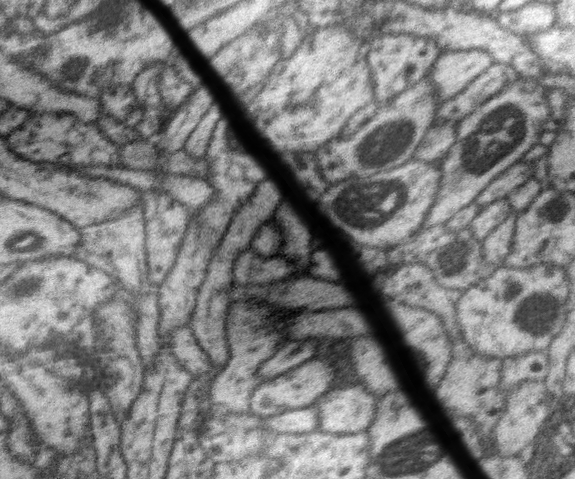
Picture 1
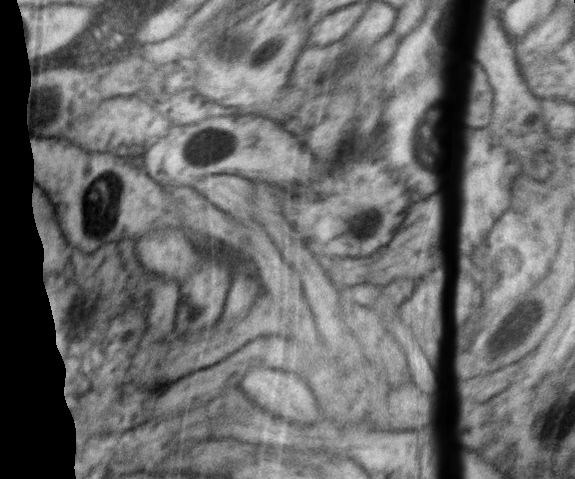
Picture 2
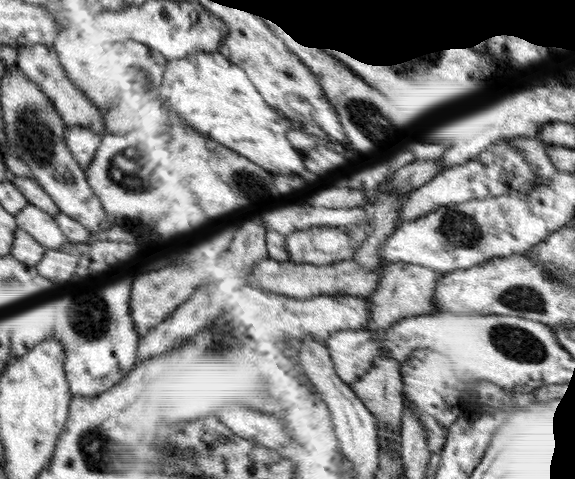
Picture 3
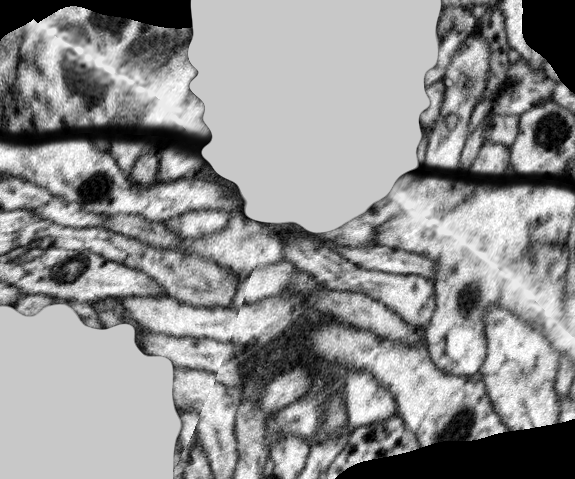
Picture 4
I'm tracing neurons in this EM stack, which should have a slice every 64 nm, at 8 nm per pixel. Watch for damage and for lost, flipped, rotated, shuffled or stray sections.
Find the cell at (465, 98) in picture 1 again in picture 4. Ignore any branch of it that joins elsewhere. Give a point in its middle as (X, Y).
(457, 23)

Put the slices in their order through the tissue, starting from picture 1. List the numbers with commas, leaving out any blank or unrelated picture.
1, 2, 3, 4

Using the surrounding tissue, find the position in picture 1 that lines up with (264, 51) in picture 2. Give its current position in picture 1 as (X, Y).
(517, 291)

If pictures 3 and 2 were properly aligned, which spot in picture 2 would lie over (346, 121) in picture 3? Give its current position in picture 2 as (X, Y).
(515, 300)

